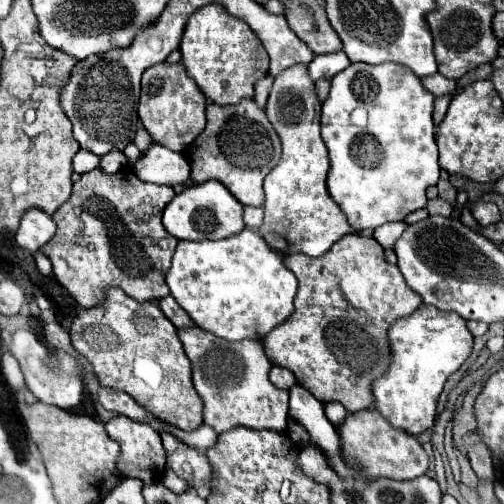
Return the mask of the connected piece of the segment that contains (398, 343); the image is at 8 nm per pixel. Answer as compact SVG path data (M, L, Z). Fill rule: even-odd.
M422 305L412 315L396 319L390 325L388 341L388 371L372 383L372 393L376 399L374 409L382 413L392 427L416 437L434 425L438 393L442 393L446 379L470 357L474 337L468 331L466 321L460 319L456 311L438 311L432 305Z

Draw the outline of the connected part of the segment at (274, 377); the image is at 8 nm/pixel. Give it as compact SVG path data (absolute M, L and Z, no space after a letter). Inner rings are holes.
M272 367L272 371L270 371L270 381L276 385L276 387L280 387L280 389L292 389L294 385L296 385L296 377L292 375L292 371L288 371L288 369L284 369L284 367Z

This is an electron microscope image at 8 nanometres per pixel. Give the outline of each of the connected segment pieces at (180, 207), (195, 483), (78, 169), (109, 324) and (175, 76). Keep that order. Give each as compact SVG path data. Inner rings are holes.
M206 181L200 185L186 187L178 193L164 211L164 227L178 241L206 241L206 239L226 239L246 229L242 219L242 205L232 193L218 181Z
M160 431L160 437L168 455L168 465L176 471L176 475L186 479L200 497L204 495L202 499L206 499L210 495L210 479L212 479L212 467L206 455L202 455L194 447L184 445L168 431Z
M80 149L76 155L74 155L74 161L72 161L72 169L74 173L82 175L82 173L88 173L92 169L96 169L100 165L100 157L96 157L94 153L86 151L86 149Z
M108 287L104 301L96 303L90 309L84 309L84 313L78 313L74 317L70 325L70 337L74 349L82 357L86 357L86 361L92 365L92 371L102 385L128 393L140 407L150 411L154 417L182 431L194 431L202 425L202 399L198 397L192 385L190 361L182 349L174 325L164 317L156 301L140 303L130 295L124 295L124 291Z
M160 63L146 69L142 75L138 115L154 143L164 145L172 151L182 151L202 133L206 125L206 97L194 83L194 79L188 77L186 67L182 63L176 65Z

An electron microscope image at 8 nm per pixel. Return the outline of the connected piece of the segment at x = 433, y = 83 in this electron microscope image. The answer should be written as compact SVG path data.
M440 73L430 75L430 77L424 77L422 83L424 83L424 87L426 87L432 95L436 95L436 97L456 95L456 83L458 83L458 81L456 81L456 79L448 79L448 77L440 75Z

